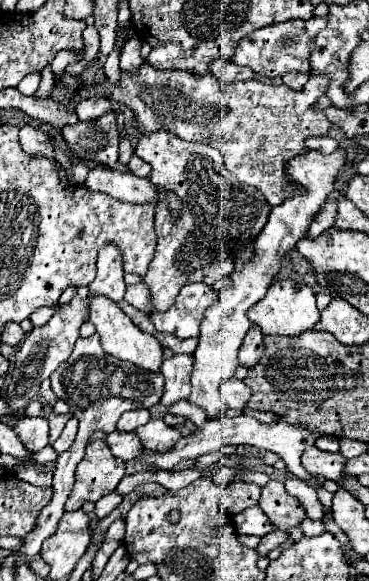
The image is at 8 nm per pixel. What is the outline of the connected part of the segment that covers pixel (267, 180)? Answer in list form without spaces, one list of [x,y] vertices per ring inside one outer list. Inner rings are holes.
[[[144,62],[138,70],[131,73],[120,72],[120,82],[114,84],[108,78],[104,82],[92,82],[84,84],[78,90],[68,90],[68,86],[62,82],[62,78],[54,76],[54,88],[50,92],[50,100],[62,104],[66,110],[74,110],[74,102],[78,98],[86,98],[86,94],[102,94],[104,98],[112,100],[118,106],[128,108],[136,116],[136,124],[140,132],[156,132],[156,122],[160,128],[166,128],[180,138],[188,140],[198,140],[198,138],[208,138],[210,136],[210,146],[220,150],[224,156],[226,168],[240,180],[264,194],[264,198],[276,206],[282,204],[286,198],[294,198],[298,194],[298,188],[286,178],[286,164],[290,158],[308,152],[306,140],[312,136],[328,136],[330,134],[330,122],[326,120],[324,112],[316,112],[310,108],[326,90],[328,78],[324,76],[310,76],[306,86],[302,90],[290,90],[286,84],[274,86],[266,84],[260,80],[246,80],[246,82],[234,82],[232,86],[220,86],[214,76],[207,74],[197,77],[185,70],[164,70],[160,71],[154,66]]]

